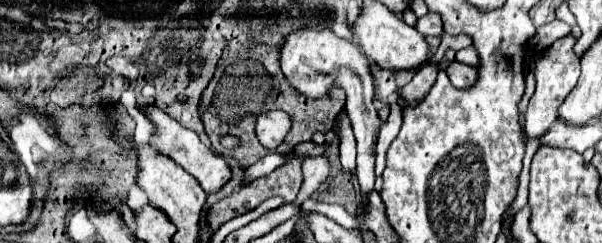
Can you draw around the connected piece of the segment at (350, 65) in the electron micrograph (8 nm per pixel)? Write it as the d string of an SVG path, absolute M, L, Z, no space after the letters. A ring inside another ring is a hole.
M299 30L285 38L281 48L281 68L295 90L309 98L321 98L331 86L341 86L347 92L345 110L351 118L351 126L357 138L357 180L361 188L361 200L357 206L357 216L363 216L369 206L369 194L375 184L375 146L379 136L381 120L373 106L373 76L367 66L367 58L359 52L355 44L335 36L331 30Z

